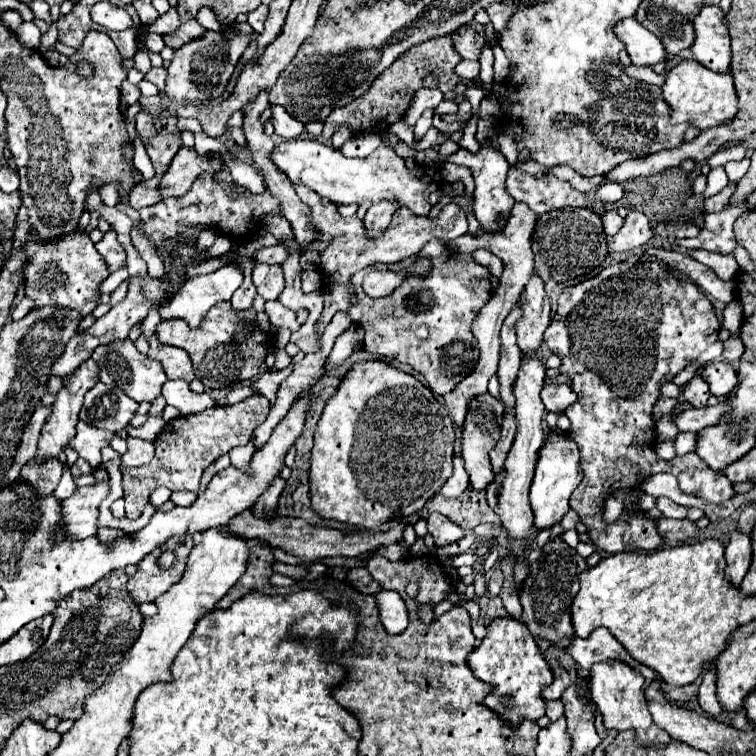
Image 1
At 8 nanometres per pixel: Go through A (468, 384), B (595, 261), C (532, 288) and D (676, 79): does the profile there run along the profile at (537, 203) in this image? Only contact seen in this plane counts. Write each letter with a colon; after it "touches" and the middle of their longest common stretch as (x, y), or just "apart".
A: touches (528, 207)
B: touches (573, 207)
C: apart
D: apart

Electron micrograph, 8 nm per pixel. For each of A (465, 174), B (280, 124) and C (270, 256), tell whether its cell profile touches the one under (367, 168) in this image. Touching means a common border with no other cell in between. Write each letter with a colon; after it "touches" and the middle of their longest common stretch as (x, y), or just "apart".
A: touches (441, 175)
B: touches (291, 139)
C: apart

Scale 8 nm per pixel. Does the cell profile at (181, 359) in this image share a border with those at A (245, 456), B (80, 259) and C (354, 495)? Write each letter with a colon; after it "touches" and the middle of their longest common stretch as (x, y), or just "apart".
A: apart
B: apart
C: apart

